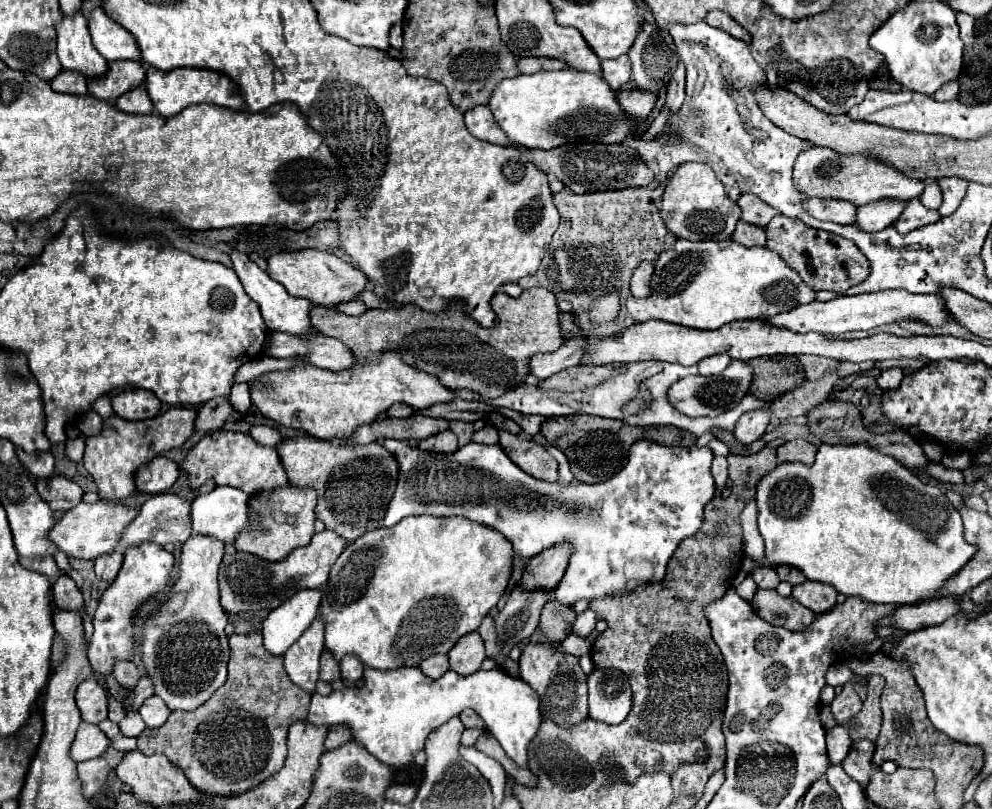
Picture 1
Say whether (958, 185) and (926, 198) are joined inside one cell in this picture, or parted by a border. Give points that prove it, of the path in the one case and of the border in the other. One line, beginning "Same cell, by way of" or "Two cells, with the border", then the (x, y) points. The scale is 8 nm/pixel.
Two cells, with the border (937, 181), (940, 190), (943, 194), (943, 202), (940, 208), (938, 208), (938, 210)

